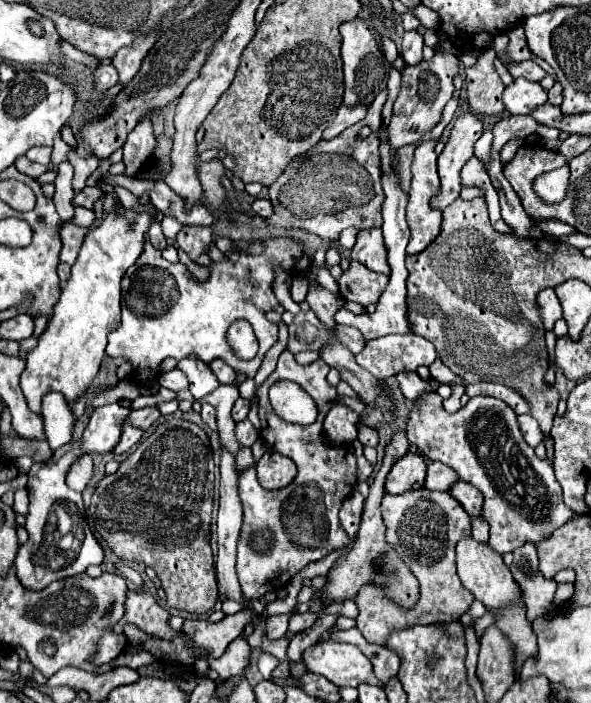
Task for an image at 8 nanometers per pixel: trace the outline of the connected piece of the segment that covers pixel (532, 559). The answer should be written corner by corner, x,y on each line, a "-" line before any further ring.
526,543
526,545
518,547
514,551
514,561
510,565
510,571
522,591
526,607
528,607
528,621
534,621
536,617
544,615
554,601
556,581
542,577
540,569
538,569
536,545

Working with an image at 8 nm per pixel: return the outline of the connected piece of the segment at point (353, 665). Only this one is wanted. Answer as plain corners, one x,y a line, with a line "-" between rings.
336,641
316,643
302,653
302,661
308,671
326,677
338,687
358,687
362,683
384,687
376,681
368,657
356,645

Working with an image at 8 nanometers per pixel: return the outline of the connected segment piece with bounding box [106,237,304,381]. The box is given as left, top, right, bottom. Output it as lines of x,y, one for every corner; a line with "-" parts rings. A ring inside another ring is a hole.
270,237
270,239
262,239
262,241
264,241
264,251
260,255
248,253
250,245
254,243
252,239
232,241
230,251
224,253
224,257
226,257
224,261
212,261
210,265
206,265
206,269
210,271
206,281
200,281
194,275
190,275
190,271
184,263
176,263
176,265
168,263
162,257
162,253
158,249
154,249
150,245
150,241
146,241
144,253
128,269
128,273
122,281
122,321
120,321
120,327
108,335
106,355
126,357
130,361
130,365
134,367
134,371
138,375
142,375
144,381
152,381
158,377
158,373
160,373
158,365
162,359
174,357
176,361
180,361
190,354
204,359
204,363
212,363
214,359
222,359
236,373
244,373
246,377
254,377
260,363
262,363
264,353
276,343
276,337
278,337
278,325
274,325
266,319
266,311
280,305
274,297
274,291
272,291
272,285
276,279
276,267
282,267
284,271
296,275
296,263
304,255
304,243
294,241
290,237
-
238,319
246,319
252,325
254,335
260,343
258,355
250,361
242,361
242,359
234,357
234,353
230,351
230,347
226,343
226,329
230,327
232,321
238,321

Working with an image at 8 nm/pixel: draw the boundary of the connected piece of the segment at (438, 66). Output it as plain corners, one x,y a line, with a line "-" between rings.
436,45
436,53
430,61
422,59
420,65
404,67
400,95
394,103
394,115
392,115
392,121
388,125
392,149
400,149
404,145
418,143
418,139
440,121
442,109
454,93
454,77
458,75
458,63
460,61
454,53
442,51

